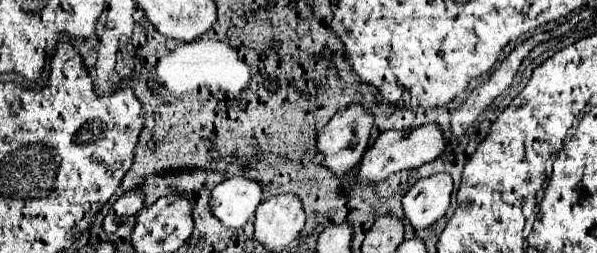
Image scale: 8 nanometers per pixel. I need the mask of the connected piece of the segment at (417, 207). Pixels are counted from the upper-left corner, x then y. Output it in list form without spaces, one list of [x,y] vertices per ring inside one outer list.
[[[434,174],[430,178],[418,180],[402,198],[404,216],[416,230],[424,230],[440,220],[448,206],[452,194],[450,174]]]

